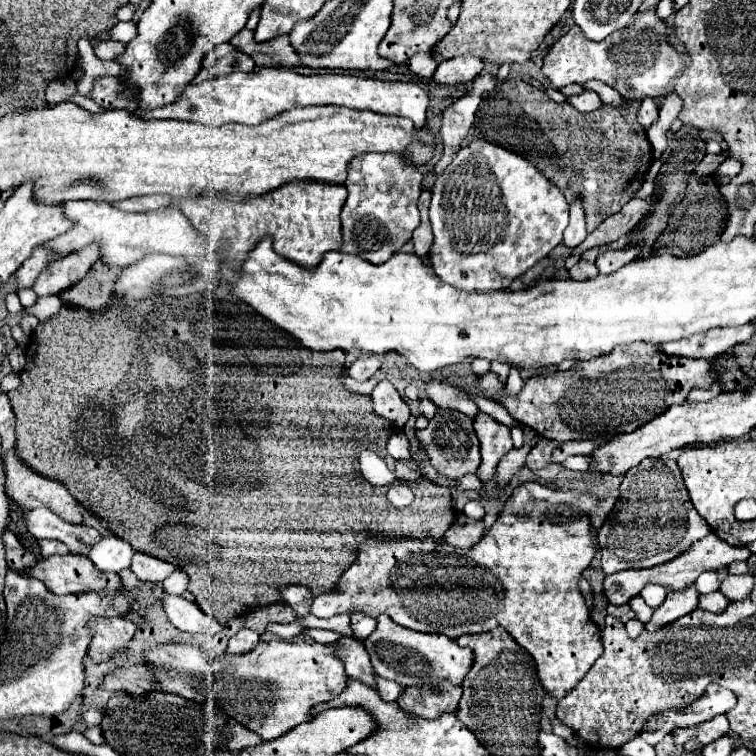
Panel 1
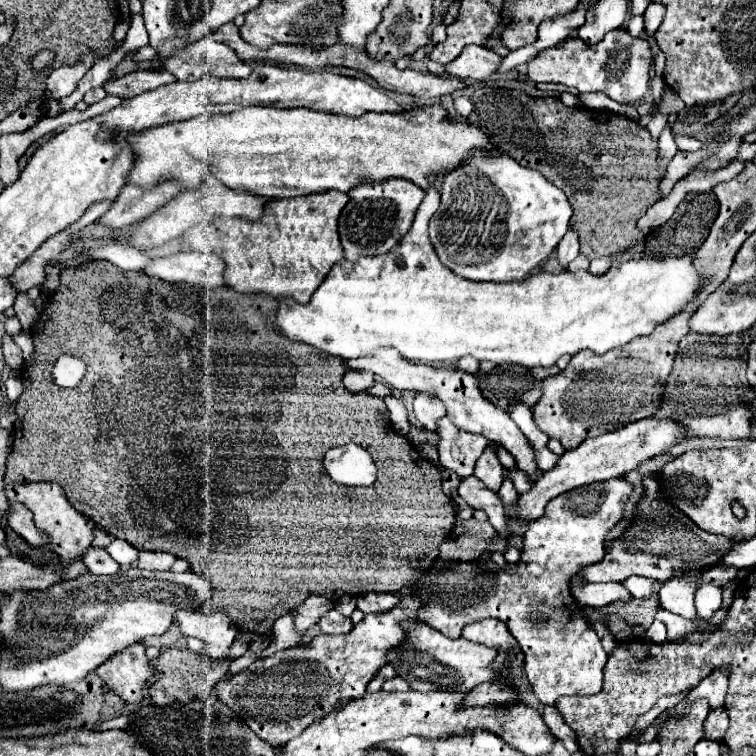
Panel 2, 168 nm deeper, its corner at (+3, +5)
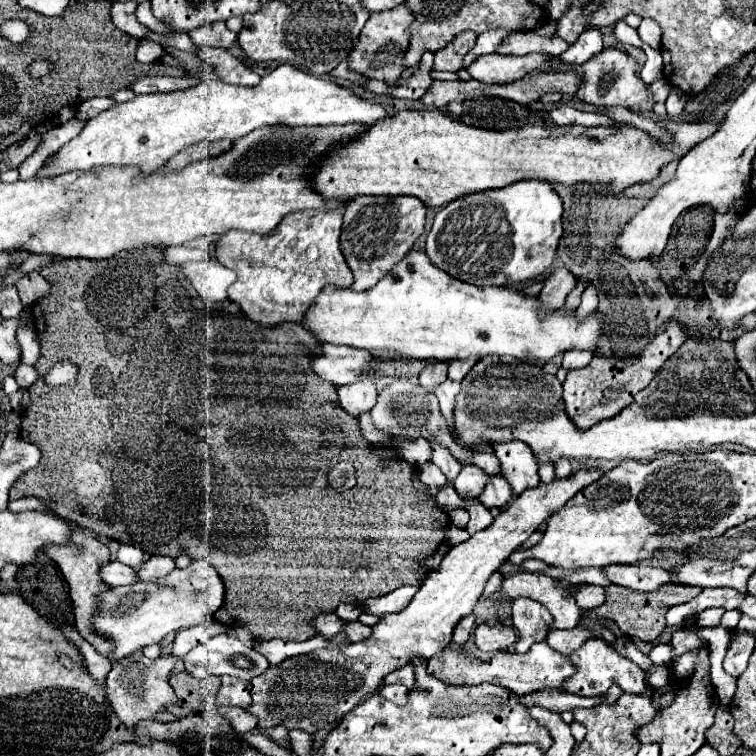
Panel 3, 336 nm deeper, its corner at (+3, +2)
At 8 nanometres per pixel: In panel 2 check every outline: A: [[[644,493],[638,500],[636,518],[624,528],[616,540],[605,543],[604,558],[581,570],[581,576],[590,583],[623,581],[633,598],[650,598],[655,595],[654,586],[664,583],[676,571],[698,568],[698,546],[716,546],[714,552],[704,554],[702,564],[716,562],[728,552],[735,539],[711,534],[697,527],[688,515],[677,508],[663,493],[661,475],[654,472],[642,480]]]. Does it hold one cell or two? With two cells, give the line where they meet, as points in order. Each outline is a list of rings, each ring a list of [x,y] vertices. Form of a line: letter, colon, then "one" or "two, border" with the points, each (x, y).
A: two, border (623, 581), (628, 576), (635, 574), (652, 577), (657, 582)

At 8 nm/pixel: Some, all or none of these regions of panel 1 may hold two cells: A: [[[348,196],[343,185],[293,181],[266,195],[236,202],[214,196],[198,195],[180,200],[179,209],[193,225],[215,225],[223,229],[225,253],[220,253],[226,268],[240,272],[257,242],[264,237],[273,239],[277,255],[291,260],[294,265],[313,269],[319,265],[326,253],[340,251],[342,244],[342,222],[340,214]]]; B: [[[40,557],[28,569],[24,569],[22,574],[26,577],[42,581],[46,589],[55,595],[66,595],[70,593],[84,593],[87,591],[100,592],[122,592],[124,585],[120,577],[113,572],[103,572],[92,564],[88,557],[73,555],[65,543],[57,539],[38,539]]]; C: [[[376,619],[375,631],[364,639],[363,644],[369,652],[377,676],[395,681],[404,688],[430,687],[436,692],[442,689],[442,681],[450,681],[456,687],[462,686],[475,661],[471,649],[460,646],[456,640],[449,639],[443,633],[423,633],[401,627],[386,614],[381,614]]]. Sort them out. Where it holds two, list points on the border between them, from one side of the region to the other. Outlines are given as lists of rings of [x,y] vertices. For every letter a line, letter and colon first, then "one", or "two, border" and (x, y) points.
A: one
B: two, border (69, 552), (65, 554), (53, 553), (48, 557), (40, 557)
C: one

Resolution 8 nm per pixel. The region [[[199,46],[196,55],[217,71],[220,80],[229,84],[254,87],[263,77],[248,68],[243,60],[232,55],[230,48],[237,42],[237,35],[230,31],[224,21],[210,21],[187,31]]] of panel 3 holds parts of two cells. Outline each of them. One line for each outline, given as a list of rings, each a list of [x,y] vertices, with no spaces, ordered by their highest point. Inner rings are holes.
[[[210,21],[200,27],[192,28],[191,31],[187,31],[187,34],[197,46],[212,46],[230,50],[237,42],[237,35],[228,29],[224,21]]]
[[[199,46],[196,53],[199,60],[217,71],[220,80],[229,84],[254,87],[263,77],[248,68],[243,60],[232,55],[231,51],[220,47]]]

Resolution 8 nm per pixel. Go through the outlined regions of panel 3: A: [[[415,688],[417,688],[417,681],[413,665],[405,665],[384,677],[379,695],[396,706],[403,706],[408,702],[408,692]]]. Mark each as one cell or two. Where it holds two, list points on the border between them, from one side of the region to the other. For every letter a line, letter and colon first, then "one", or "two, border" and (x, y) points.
A: two, border (383, 684), (400, 682), (408, 691)

